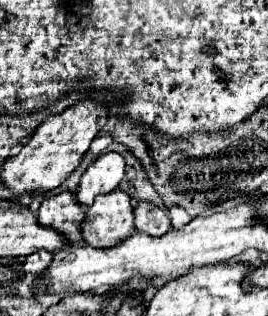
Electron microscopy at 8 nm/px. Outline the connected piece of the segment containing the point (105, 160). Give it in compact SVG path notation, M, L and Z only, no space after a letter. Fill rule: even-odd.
M118 152L102 154L80 178L76 200L84 206L92 204L96 196L108 194L118 188L124 178L124 158Z

